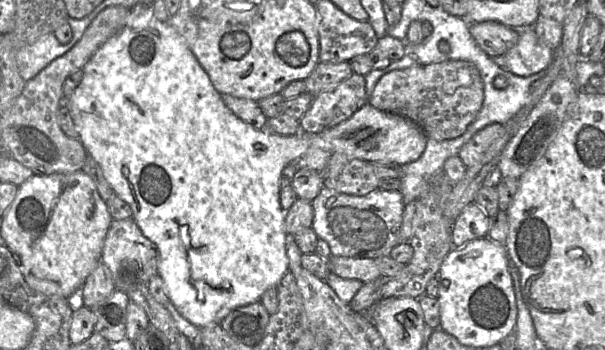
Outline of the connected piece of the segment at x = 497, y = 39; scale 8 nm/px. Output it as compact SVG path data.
M496 21L471 22L469 31L490 57L504 55L516 44L519 37L519 30Z

